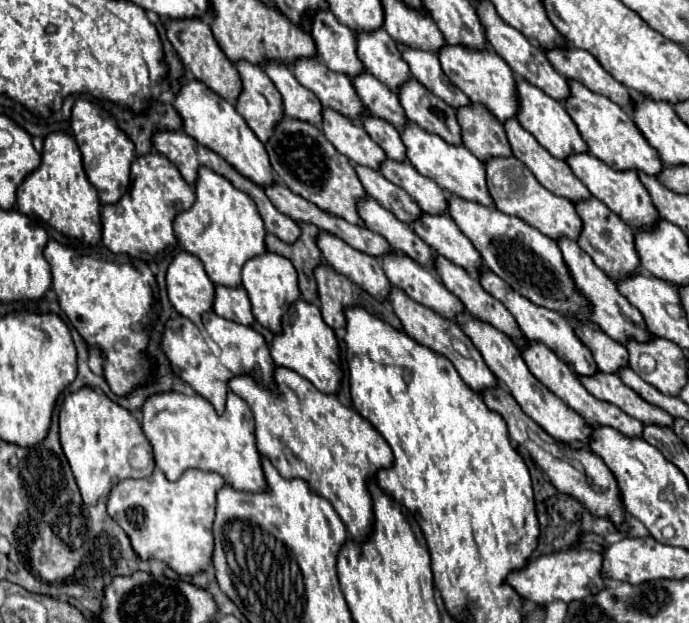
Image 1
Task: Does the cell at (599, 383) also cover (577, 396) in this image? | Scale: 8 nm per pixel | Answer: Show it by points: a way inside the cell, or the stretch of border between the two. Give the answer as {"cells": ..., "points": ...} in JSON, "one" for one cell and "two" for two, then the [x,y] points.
{"cells":"two","points":[[579,377],[584,388],[593,397],[609,402],[609,405],[617,406],[621,413],[626,413],[629,417],[635,418],[645,425]]}

